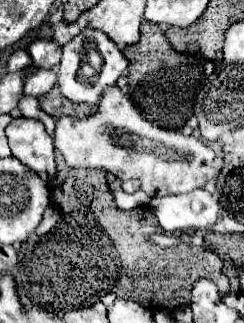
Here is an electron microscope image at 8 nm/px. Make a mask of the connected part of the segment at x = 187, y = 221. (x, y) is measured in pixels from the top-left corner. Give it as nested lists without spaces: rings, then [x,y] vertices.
[[[207,190],[153,198],[151,208],[165,232],[179,232],[185,228],[211,228],[221,212],[219,200]]]

